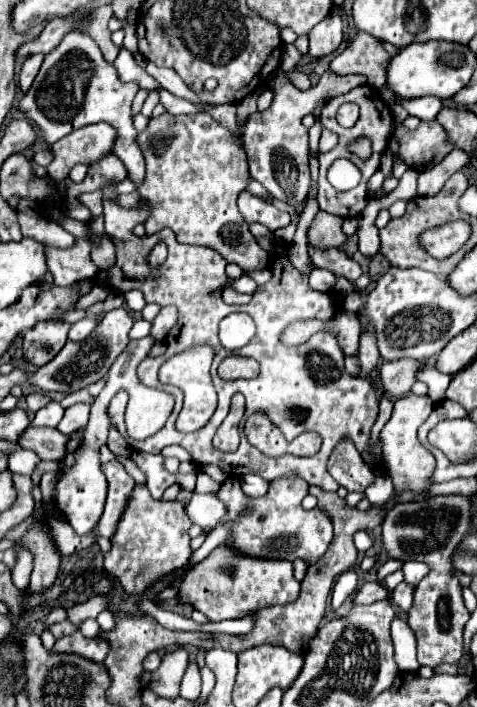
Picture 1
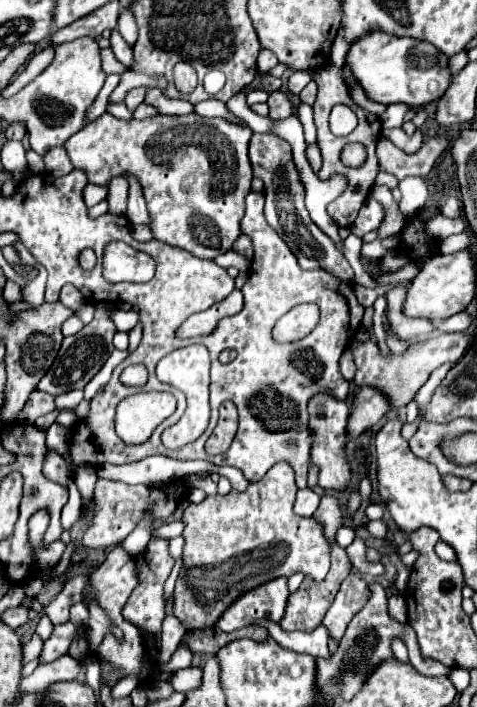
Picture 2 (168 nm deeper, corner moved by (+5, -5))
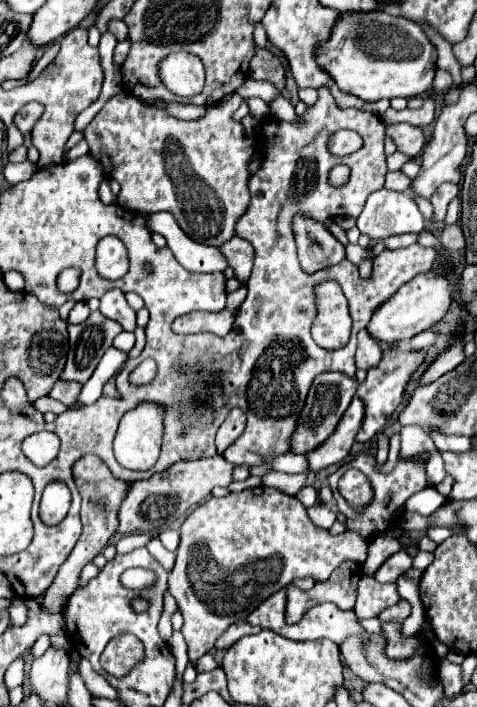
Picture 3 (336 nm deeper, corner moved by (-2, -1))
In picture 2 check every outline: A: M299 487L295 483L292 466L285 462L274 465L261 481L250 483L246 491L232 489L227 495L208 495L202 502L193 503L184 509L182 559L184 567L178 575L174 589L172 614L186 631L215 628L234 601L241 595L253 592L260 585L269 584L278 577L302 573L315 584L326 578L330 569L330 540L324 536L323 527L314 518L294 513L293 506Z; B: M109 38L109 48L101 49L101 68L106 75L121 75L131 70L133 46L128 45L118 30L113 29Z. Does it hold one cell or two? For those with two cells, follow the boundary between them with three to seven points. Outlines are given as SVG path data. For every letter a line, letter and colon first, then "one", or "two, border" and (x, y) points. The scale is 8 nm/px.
A: one
B: two, border (108, 48), (117, 58), (127, 69)

